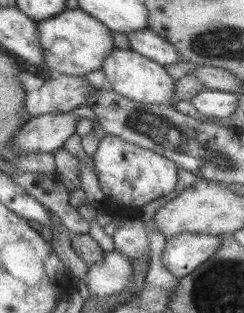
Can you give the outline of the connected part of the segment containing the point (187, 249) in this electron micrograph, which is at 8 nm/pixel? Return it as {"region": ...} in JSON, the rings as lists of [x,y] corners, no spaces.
{"region":[[[181,233],[166,239],[162,264],[177,278],[193,272],[220,246],[217,235]]]}

